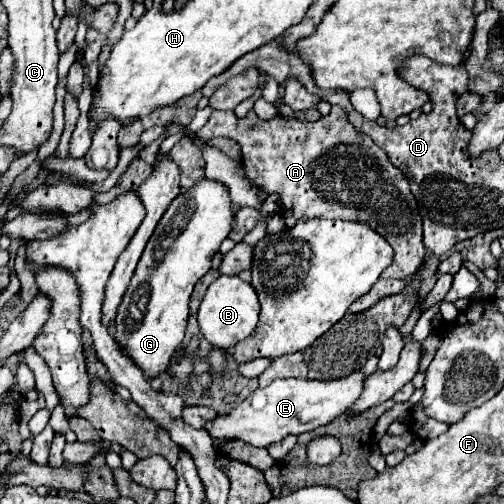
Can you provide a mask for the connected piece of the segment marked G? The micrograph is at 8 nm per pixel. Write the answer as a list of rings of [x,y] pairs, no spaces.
[[[204,178],[202,182],[198,182],[192,188],[192,192],[180,194],[170,204],[170,208],[158,222],[152,238],[148,240],[148,244],[142,252],[142,258],[136,266],[136,272],[130,280],[130,286],[126,288],[126,294],[118,308],[118,314],[114,318],[114,334],[112,334],[116,344],[120,346],[120,350],[124,350],[124,354],[130,356],[134,360],[134,364],[144,372],[146,380],[152,380],[152,378],[164,374],[170,366],[172,356],[180,350],[180,344],[182,344],[184,332],[186,332],[186,320],[190,314],[190,310],[188,310],[190,294],[192,294],[196,282],[210,270],[214,254],[218,252],[222,240],[230,234],[232,218],[234,218],[234,212],[232,212],[232,202],[230,202],[228,190],[222,184]]]

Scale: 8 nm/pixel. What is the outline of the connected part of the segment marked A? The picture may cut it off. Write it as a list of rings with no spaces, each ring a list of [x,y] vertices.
[[[332,106],[328,116],[322,116],[316,122],[300,122],[290,116],[282,116],[280,112],[272,120],[260,120],[252,110],[246,118],[236,120],[234,112],[220,112],[214,110],[210,120],[202,130],[196,132],[202,140],[215,137],[232,138],[240,144],[242,150],[242,166],[246,176],[268,194],[278,192],[282,198],[282,204],[292,214],[282,214],[288,228],[294,228],[298,218],[310,220],[310,218],[340,218],[340,220],[356,220],[362,224],[368,224],[372,230],[376,230],[380,236],[388,240],[388,244],[394,250],[392,264],[382,272],[382,278],[412,278],[426,256],[424,244],[422,244],[422,218],[418,212],[416,198],[410,192],[408,178],[400,168],[396,168],[386,152],[374,144],[372,138],[366,134],[360,134],[348,120],[340,106]]]

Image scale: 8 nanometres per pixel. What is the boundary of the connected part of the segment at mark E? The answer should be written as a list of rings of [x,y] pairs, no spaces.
[[[360,372],[350,374],[344,380],[298,380],[298,378],[278,378],[266,388],[256,388],[244,402],[228,412],[210,420],[204,430],[216,440],[242,440],[256,448],[268,448],[274,442],[284,440],[294,434],[300,436],[304,432],[312,432],[318,426],[330,424],[340,416],[362,392],[366,376]]]

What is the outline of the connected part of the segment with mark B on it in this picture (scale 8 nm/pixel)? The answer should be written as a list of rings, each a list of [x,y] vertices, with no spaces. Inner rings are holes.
[[[220,276],[216,278],[200,304],[198,310],[198,326],[200,334],[216,348],[220,350],[230,350],[234,348],[240,340],[248,338],[256,324],[258,324],[258,314],[260,314],[260,304],[254,288],[246,282],[242,282],[238,276]]]

